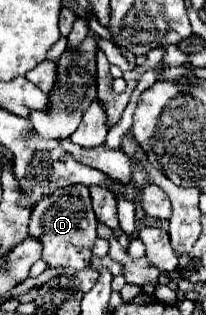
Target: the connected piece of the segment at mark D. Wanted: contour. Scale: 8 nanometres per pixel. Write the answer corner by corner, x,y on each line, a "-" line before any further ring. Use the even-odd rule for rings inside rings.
79,184
79,186
55,190
51,196
43,198
35,206
29,222
29,236
35,236
43,242
43,260
51,268
69,266
83,270
89,266
91,260
91,246
97,238
95,228
97,228
97,218
93,216
89,188

